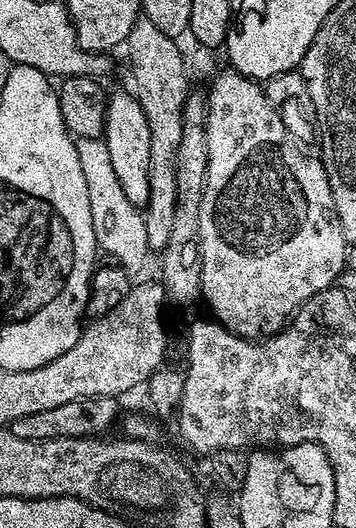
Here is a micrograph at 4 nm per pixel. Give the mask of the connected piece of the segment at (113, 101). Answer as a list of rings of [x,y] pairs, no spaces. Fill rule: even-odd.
[[[131,90],[111,92],[104,108],[104,134],[102,136],[106,149],[110,149],[110,161],[114,164],[114,174],[118,177],[118,185],[122,185],[122,193],[126,193],[126,198],[138,208],[143,208],[150,197],[150,125],[146,125],[146,113],[142,113],[142,105],[138,102],[135,94]]]

